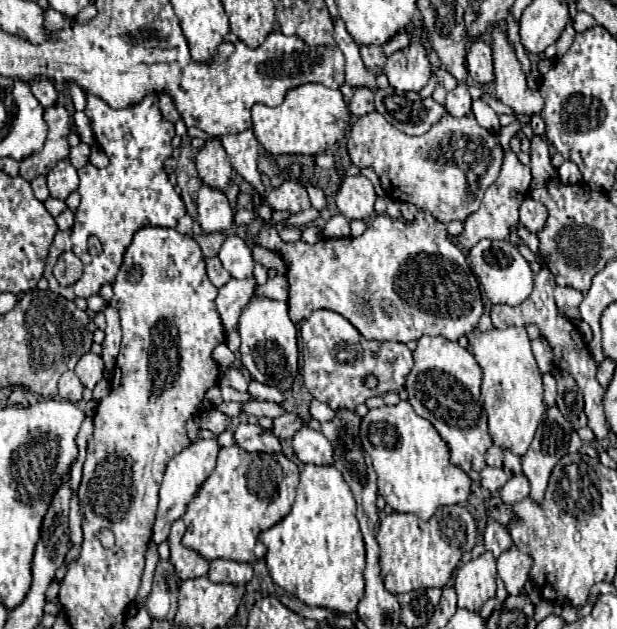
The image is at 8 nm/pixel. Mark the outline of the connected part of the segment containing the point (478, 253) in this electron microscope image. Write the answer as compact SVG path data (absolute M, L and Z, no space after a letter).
M483 239L471 249L469 261L473 273L479 277L479 283L483 285L491 303L503 303L515 307L529 297L533 289L533 271L529 269L529 263L523 259L523 255L517 251L517 247L511 241Z

